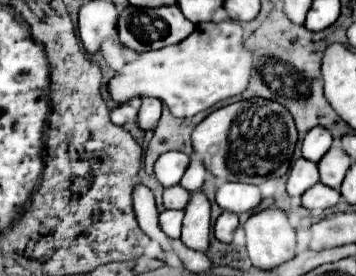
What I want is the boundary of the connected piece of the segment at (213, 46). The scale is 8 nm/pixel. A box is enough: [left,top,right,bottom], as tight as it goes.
[106,20,252,118]

